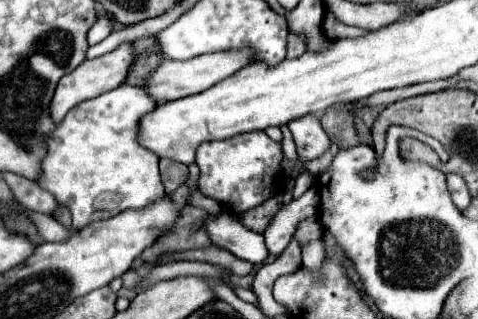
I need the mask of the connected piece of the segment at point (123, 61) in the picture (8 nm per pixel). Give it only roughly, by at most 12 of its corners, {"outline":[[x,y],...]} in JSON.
{"outline":[[131,44],[85,60],[65,74],[49,112],[53,122],[79,102],[123,84]]}

